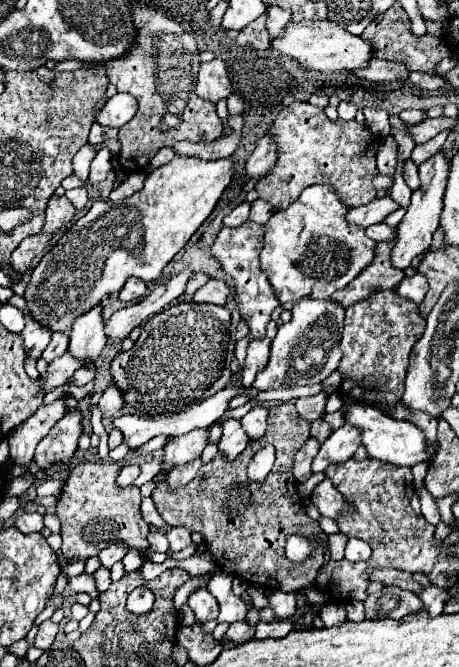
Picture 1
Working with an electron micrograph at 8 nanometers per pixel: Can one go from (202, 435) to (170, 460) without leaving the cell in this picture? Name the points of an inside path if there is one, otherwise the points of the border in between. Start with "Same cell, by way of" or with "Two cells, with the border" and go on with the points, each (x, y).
Same cell, by way of (183, 446)

